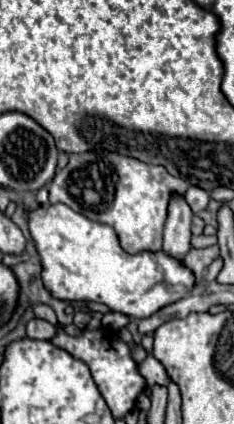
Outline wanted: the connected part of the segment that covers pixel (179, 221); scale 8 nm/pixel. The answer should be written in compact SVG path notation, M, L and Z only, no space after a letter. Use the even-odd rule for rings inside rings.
M173 191L169 197L167 221L165 221L165 233L163 233L163 251L169 253L171 257L183 259L183 255L187 255L187 251L191 249L189 245L191 219L193 219L193 211L187 205L185 197Z

